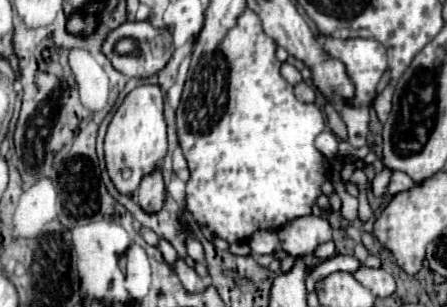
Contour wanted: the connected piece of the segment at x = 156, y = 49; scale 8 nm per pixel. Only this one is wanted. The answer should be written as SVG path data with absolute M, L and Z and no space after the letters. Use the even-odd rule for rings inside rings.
M125 21L115 31L111 31L103 43L103 53L109 57L109 61L117 71L121 71L127 77L141 77L141 79L159 73L171 59L173 51L175 47L171 33L167 29L155 29L149 21L135 21L135 23Z

